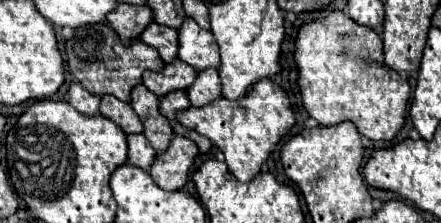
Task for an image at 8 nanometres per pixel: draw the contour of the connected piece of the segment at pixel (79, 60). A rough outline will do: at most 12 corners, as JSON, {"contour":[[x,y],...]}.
{"contour":[[105,23],[65,41],[73,77],[93,95],[129,101],[157,49],[123,45]]}

